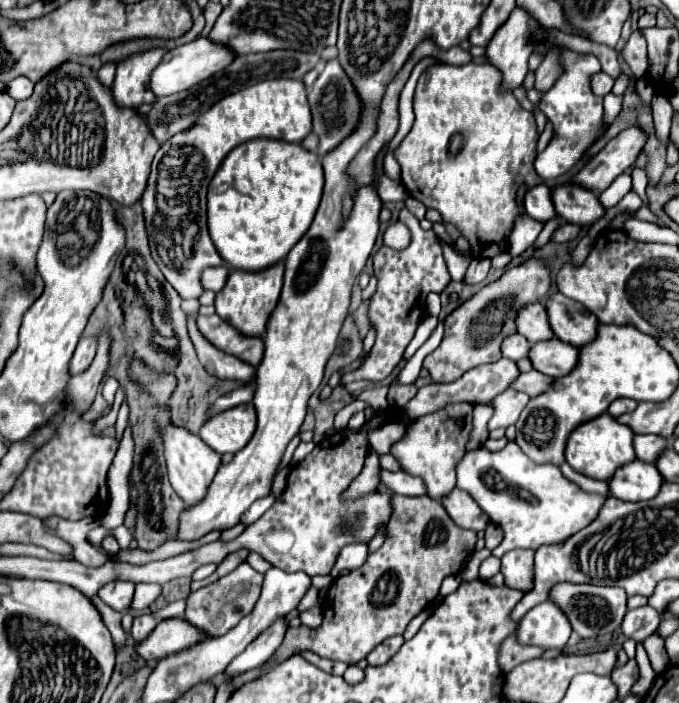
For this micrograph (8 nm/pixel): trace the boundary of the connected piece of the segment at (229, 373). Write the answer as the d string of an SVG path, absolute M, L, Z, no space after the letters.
M188 317L188 333L190 333L194 349L198 353L198 359L208 373L214 373L220 379L240 379L240 381L254 379L254 367L232 355L226 355L220 349L216 349L214 345L210 345L198 331L194 317Z

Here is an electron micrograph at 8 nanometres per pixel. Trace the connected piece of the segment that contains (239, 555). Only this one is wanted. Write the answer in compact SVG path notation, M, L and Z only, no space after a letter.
M242 549L242 551L236 551L236 553L232 553L232 555L228 555L220 565L218 565L218 569L208 577L208 579L204 579L204 581L194 581L192 583L192 591L196 591L196 589L200 589L200 587L204 587L204 585L210 585L210 583L214 583L214 581L218 581L220 577L224 577L224 575L228 575L230 571L234 571L240 563L244 563L246 561L246 557L250 554L250 551L247 549Z

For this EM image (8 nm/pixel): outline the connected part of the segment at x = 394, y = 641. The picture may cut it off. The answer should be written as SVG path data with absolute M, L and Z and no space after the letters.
M400 635L386 639L386 641L382 641L374 651L370 651L370 655L366 657L366 661L368 661L370 665L384 665L384 663L400 649L402 643L404 643L404 637L400 637Z

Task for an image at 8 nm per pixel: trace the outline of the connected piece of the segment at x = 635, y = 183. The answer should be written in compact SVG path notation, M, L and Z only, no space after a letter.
M634 168L631 174L632 177L632 189L641 197L644 204L648 203L646 196L646 187L648 185L647 174L640 168Z

